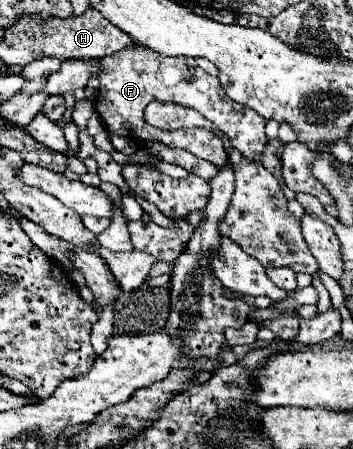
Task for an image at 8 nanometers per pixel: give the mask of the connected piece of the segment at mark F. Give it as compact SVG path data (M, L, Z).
M127 47L111 57L101 59L103 73L101 73L101 87L95 97L95 109L101 115L109 133L127 137L133 141L159 141L167 147L185 149L191 155L205 159L217 167L225 163L225 151L219 137L205 129L179 129L179 131L161 131L145 123L143 111L151 101L163 103L177 103L183 107L199 107L199 113L205 115L223 135L229 139L231 147L237 149L245 159L259 163L265 149L265 119L249 109L241 107L239 103L231 101L219 79L211 77L203 69L197 67L193 57L167 57L157 51L145 47Z

